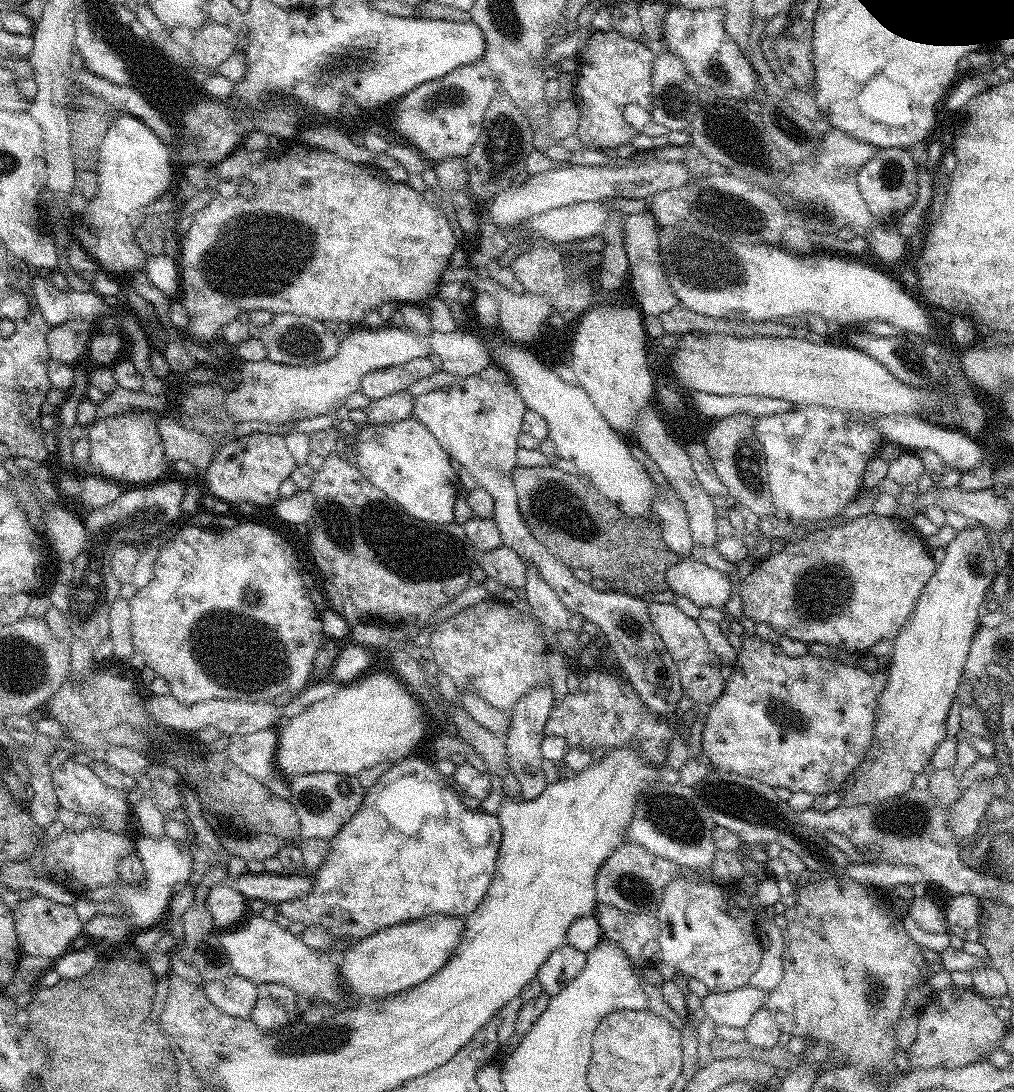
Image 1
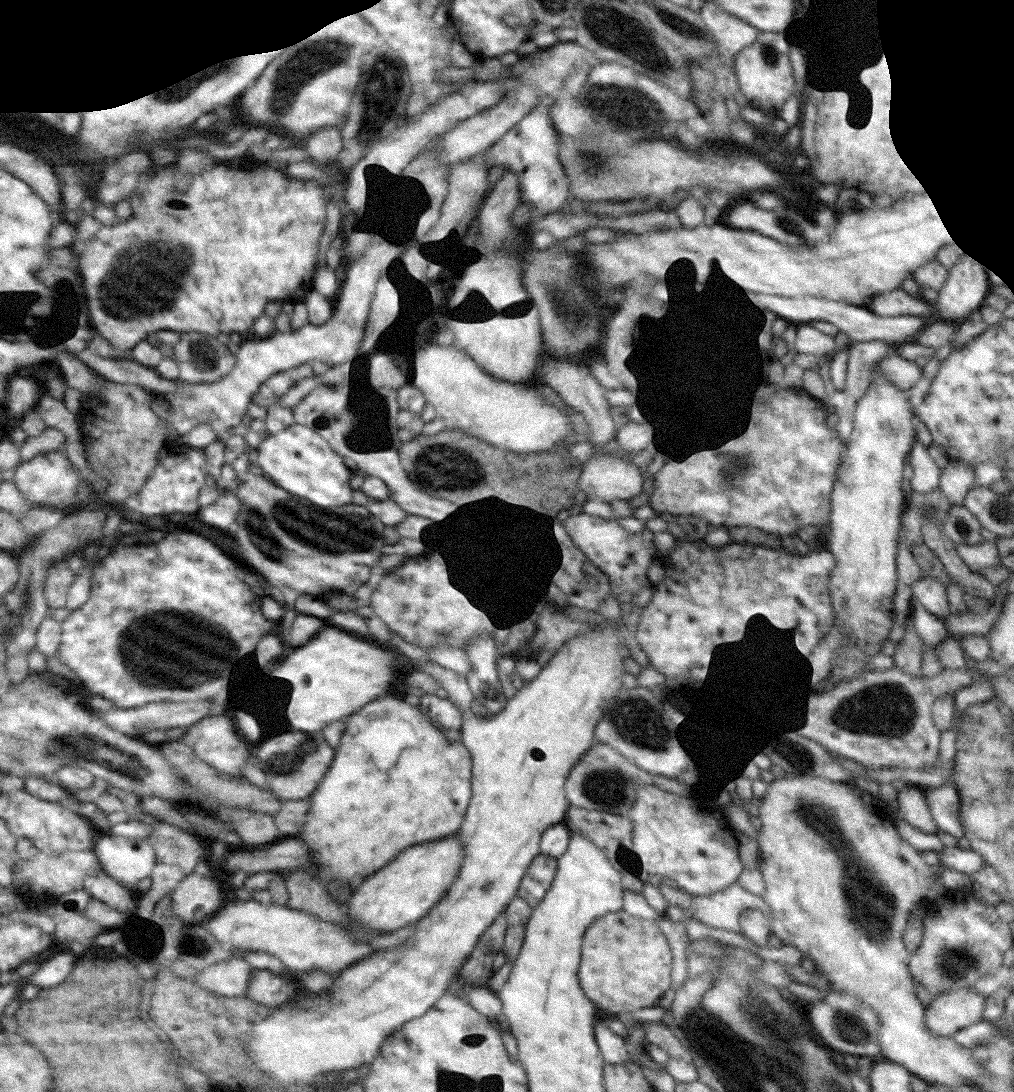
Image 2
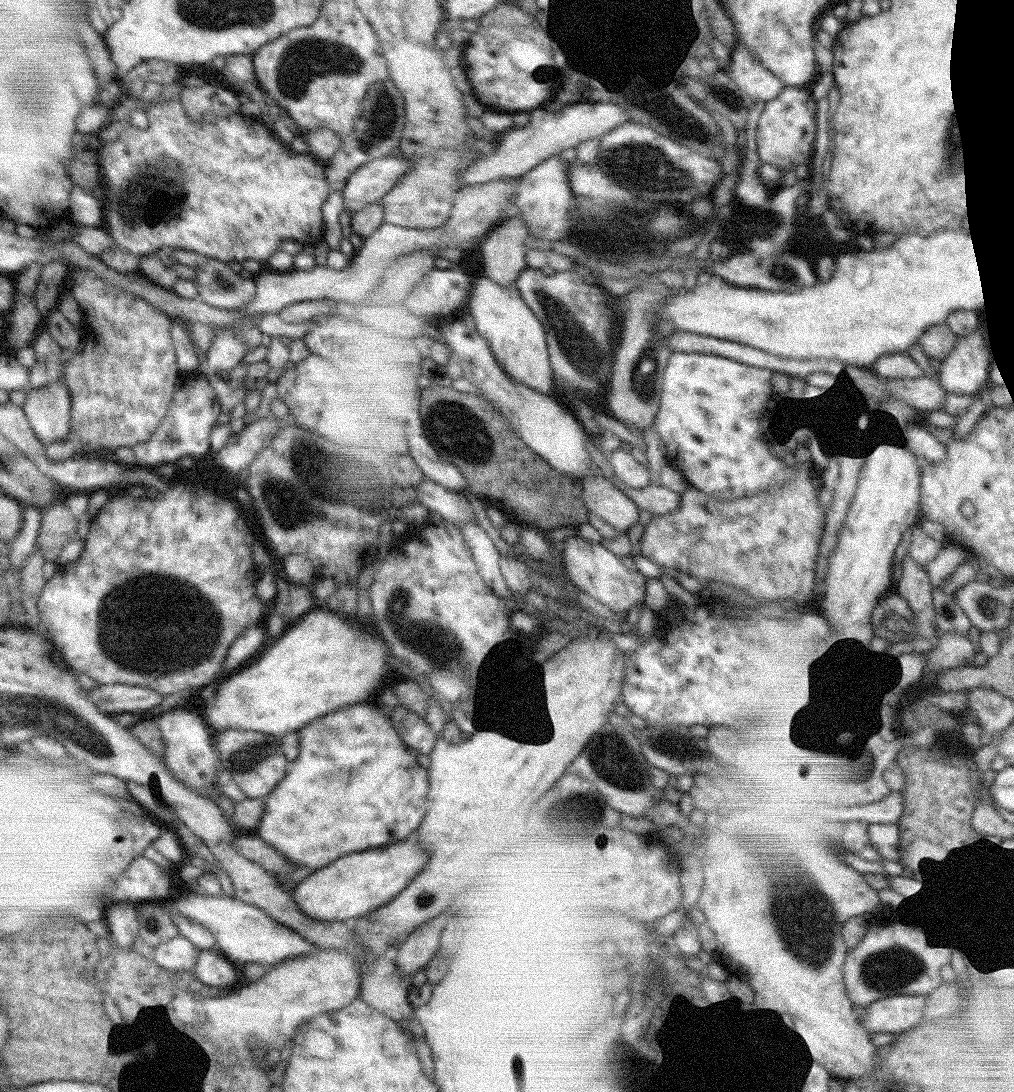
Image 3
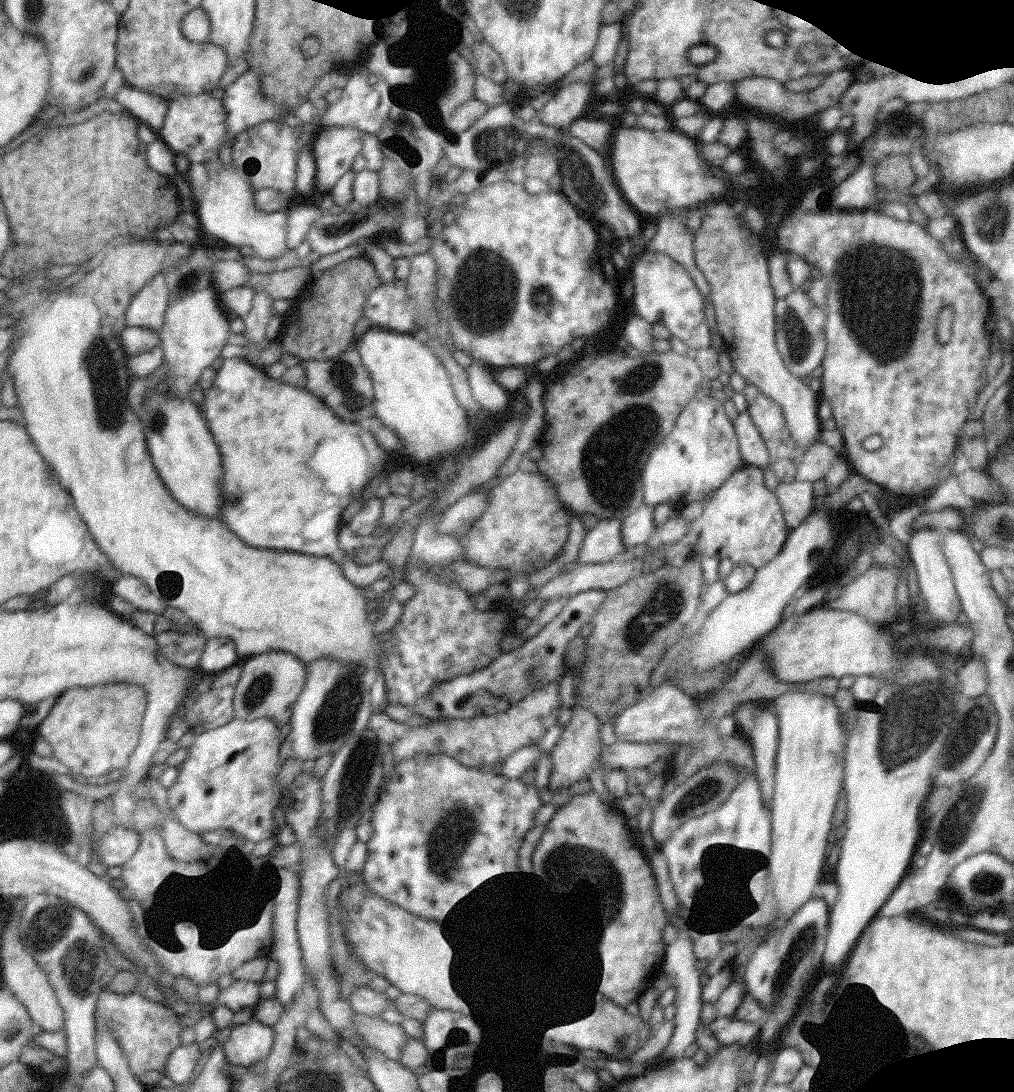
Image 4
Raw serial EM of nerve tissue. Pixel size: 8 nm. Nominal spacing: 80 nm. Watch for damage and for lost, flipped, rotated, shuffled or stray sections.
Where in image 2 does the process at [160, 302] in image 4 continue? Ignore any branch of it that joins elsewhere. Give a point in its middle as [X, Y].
[233, 978]

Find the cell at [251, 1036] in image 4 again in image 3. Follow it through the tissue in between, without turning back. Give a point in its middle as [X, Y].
[885, 837]

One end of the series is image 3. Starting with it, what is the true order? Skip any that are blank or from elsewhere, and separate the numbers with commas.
3, 2, 1, 4

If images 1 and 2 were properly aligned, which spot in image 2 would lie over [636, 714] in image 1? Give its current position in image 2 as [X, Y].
[575, 624]

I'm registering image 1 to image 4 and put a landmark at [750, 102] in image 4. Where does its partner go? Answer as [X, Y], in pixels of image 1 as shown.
[69, 355]

